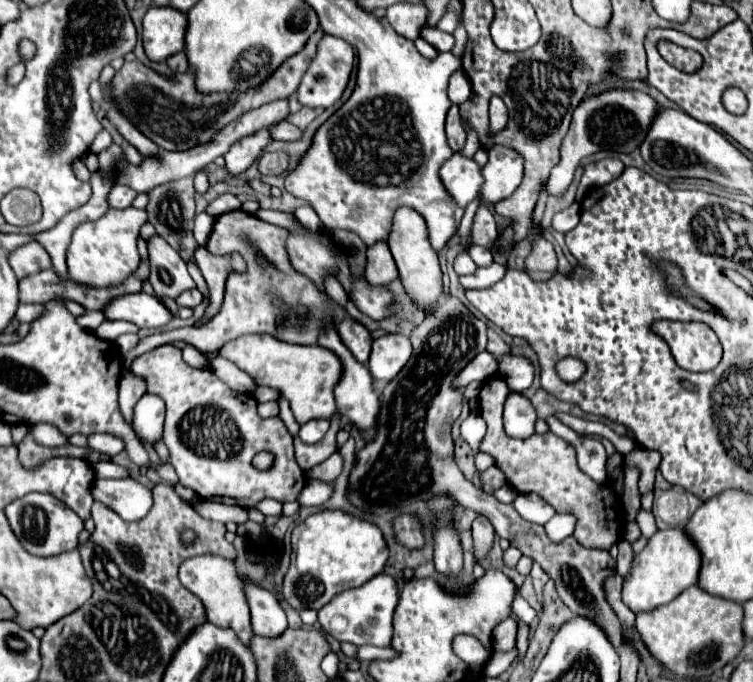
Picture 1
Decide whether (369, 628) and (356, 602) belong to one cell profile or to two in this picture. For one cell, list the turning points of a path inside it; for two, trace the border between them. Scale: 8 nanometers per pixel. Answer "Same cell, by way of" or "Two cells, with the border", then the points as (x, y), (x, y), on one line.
Same cell, by way of (359, 615)

